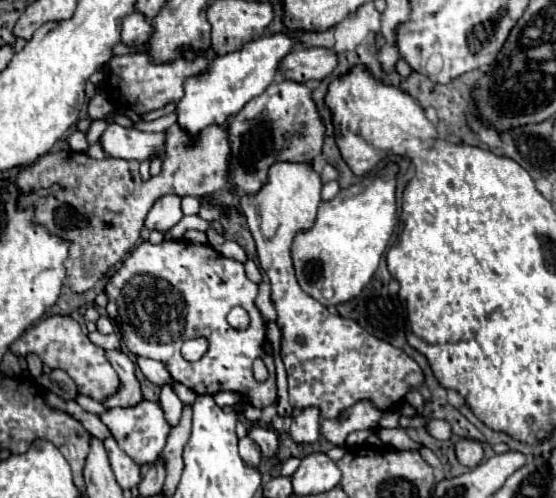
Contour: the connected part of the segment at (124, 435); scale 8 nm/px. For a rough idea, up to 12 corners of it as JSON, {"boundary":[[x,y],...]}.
{"boundary":[[152,401],[100,419],[136,465],[164,449],[170,425]]}

